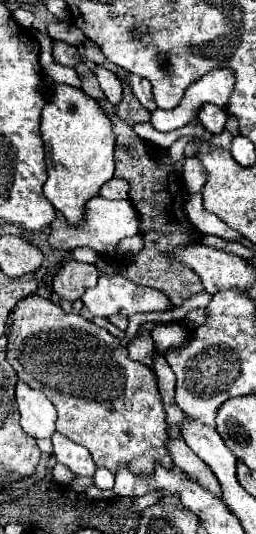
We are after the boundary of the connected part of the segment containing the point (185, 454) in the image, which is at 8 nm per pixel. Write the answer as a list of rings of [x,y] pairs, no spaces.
[[[170,438],[168,450],[172,454],[174,466],[184,470],[202,488],[210,488],[210,492],[214,492],[216,498],[222,498],[220,496],[220,486],[216,484],[216,478],[212,476],[212,470],[186,446],[186,442],[182,438]]]

